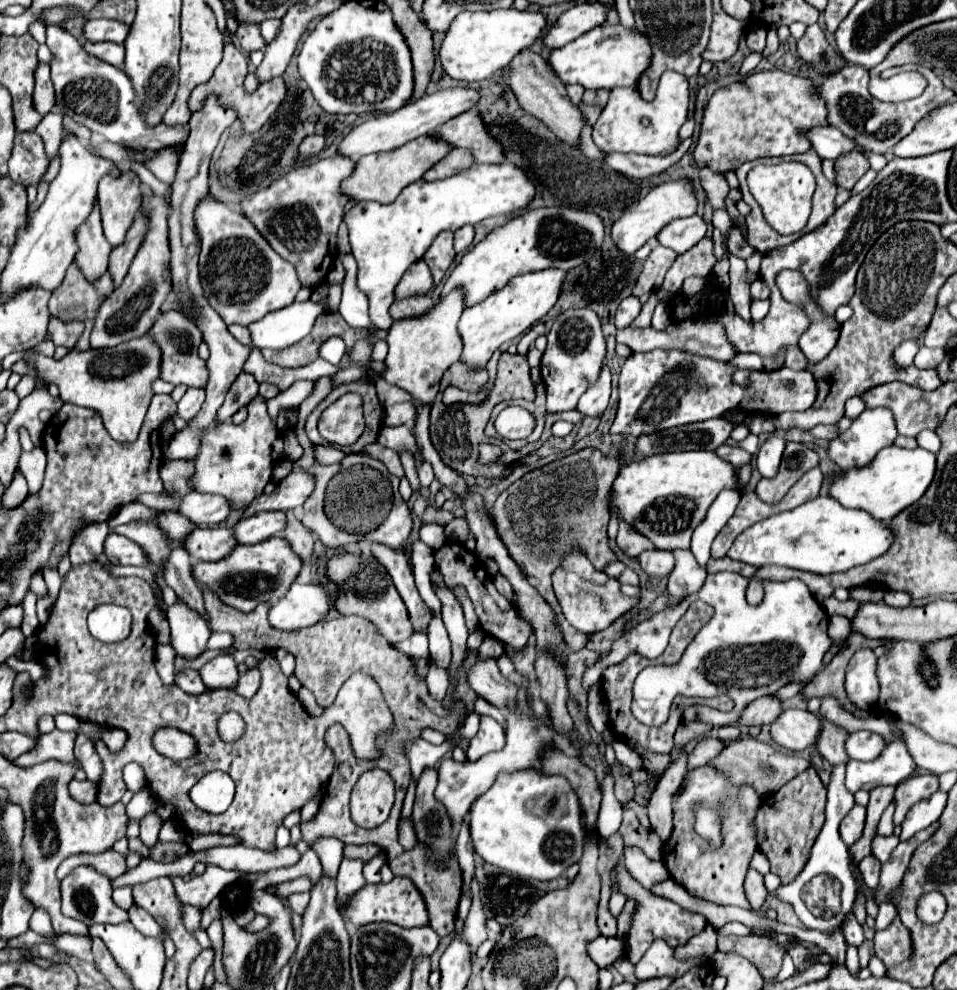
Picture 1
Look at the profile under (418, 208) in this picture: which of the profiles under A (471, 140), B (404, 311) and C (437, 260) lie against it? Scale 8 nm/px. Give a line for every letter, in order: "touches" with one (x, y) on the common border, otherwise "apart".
A: touches (489, 163)
B: touches (389, 312)
C: touches (434, 239)

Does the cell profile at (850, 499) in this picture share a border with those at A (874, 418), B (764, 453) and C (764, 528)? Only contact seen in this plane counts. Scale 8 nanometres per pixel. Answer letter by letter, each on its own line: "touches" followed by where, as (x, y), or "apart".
A: touches (871, 460)
B: apart
C: touches (857, 508)

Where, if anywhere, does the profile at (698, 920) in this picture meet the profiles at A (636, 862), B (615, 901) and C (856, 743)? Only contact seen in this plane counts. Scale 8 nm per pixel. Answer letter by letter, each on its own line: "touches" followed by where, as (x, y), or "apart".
A: touches (633, 875)
B: touches (621, 893)
C: apart

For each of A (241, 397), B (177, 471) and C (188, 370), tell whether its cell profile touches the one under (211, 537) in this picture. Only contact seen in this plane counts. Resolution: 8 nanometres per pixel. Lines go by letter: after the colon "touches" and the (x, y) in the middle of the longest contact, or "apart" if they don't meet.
A: apart
B: apart
C: apart

